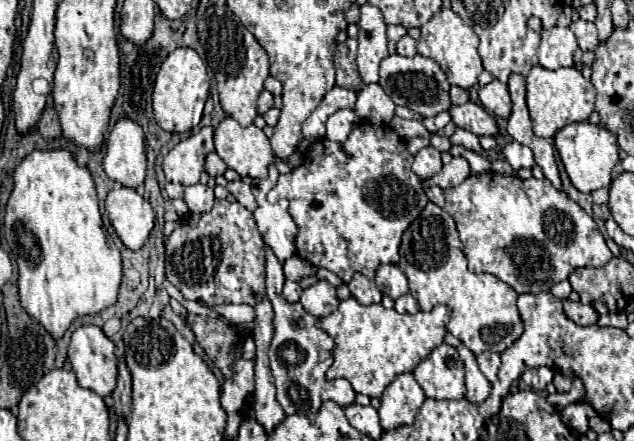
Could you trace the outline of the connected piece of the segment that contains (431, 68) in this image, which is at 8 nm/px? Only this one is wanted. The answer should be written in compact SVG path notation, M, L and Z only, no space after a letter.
M400 54L384 58L380 64L380 82L378 84L394 100L396 106L406 106L406 108L418 112L422 118L436 116L450 108L450 96L448 96L450 82L446 80L446 74L434 60L424 58L420 54L416 54L412 58L406 58Z

